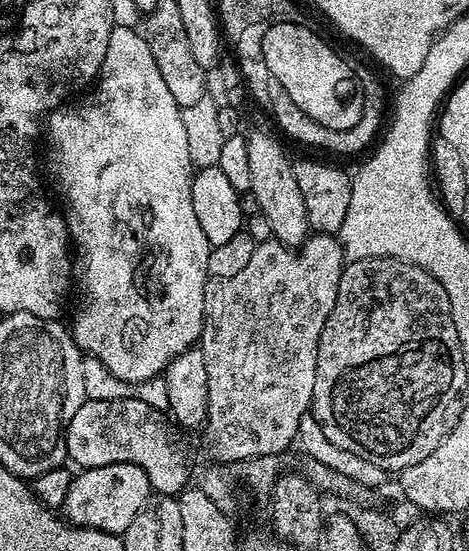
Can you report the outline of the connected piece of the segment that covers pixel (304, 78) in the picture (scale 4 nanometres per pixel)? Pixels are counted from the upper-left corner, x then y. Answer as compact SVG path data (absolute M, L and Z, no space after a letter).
M278 23L262 39L262 55L270 75L278 79L280 88L290 95L294 103L314 123L330 127L334 131L346 131L358 123L364 114L365 90L360 90L356 73L315 33L307 24Z

